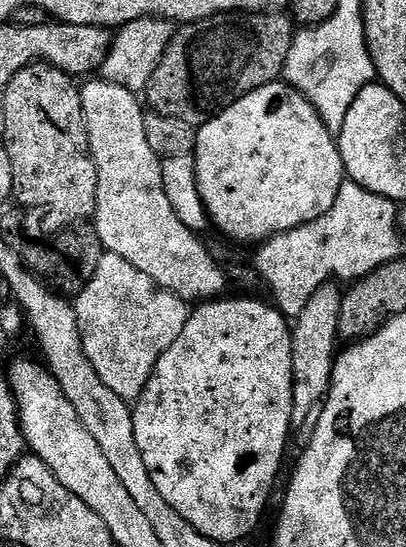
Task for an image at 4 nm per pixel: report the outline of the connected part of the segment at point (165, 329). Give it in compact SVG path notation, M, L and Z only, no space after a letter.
M105 251L91 269L88 285L74 300L76 329L90 366L118 398L134 402L150 382L158 358L182 334L190 308L180 297L159 288L142 270L130 266L126 258Z

